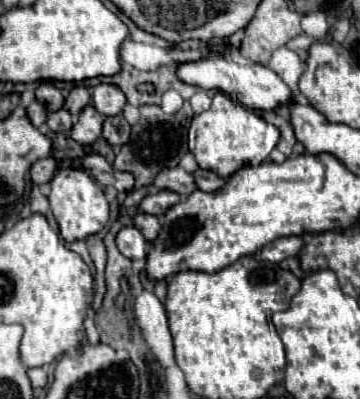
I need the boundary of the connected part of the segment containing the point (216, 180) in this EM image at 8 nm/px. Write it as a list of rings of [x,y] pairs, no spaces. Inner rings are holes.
[[[196,169],[196,171],[194,171],[194,177],[196,177],[198,189],[202,189],[202,191],[216,191],[216,189],[220,189],[222,185],[226,185],[226,179],[224,179],[224,177],[218,177],[214,171]]]

